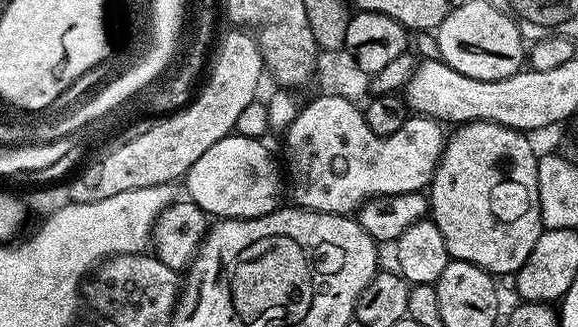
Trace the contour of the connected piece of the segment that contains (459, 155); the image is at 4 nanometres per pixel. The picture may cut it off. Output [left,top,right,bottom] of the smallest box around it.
[427,120,543,278]

